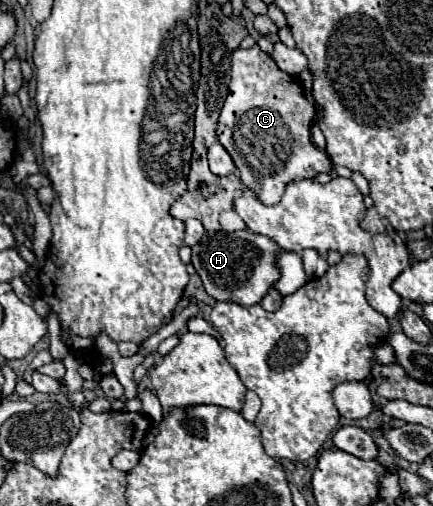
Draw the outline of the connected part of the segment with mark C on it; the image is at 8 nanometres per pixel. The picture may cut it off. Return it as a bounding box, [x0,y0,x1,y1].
[217,44,333,206]

